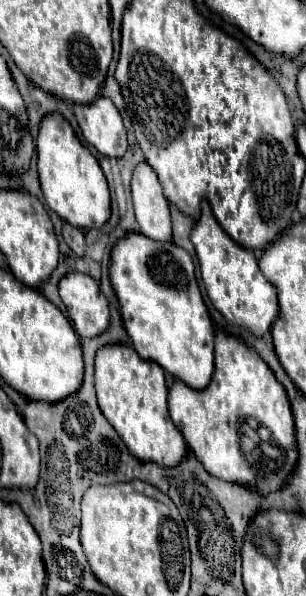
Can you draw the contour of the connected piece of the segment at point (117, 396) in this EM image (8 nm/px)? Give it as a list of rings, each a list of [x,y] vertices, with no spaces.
[[[126,345],[102,347],[96,355],[96,393],[104,417],[136,459],[152,461],[160,467],[174,467],[188,455],[186,441],[168,415],[166,375],[156,363],[142,361]]]

